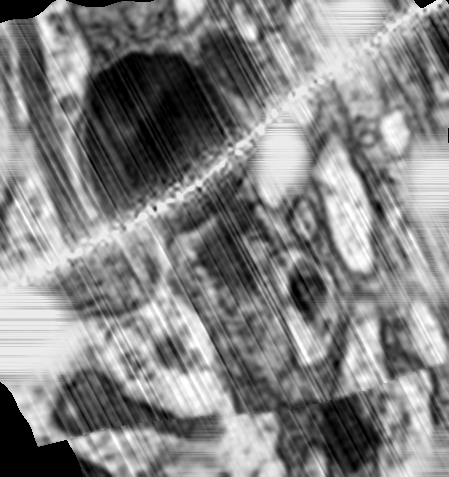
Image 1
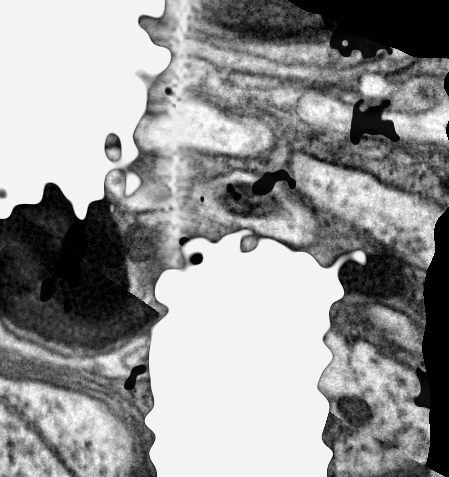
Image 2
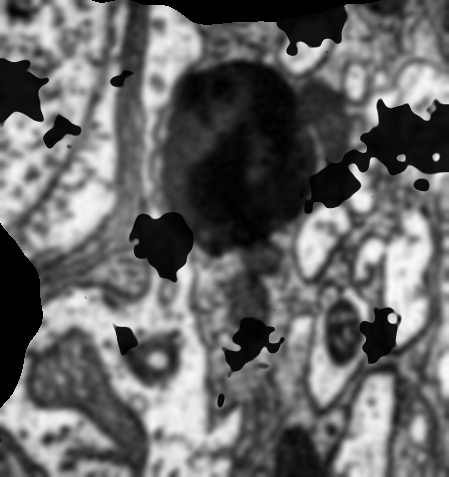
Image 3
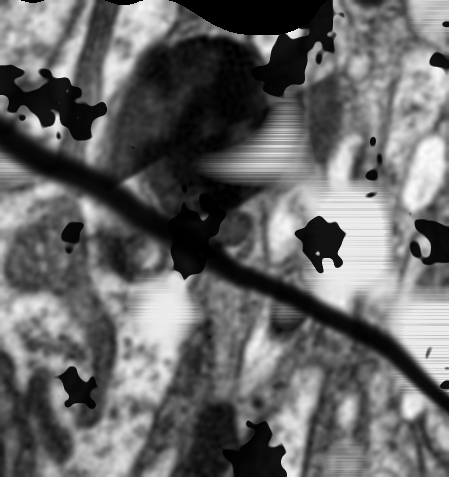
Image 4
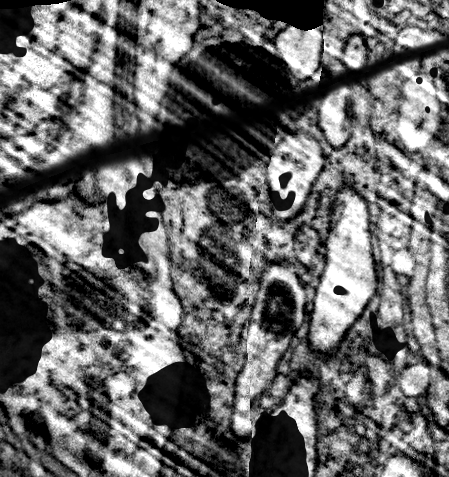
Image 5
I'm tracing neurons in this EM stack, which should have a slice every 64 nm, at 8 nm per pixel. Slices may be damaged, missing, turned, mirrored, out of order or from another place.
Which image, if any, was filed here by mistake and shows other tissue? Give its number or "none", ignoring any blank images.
none

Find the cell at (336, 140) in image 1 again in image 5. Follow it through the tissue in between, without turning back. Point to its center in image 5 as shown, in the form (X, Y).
(351, 276)

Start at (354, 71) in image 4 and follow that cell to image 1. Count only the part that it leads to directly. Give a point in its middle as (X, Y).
(244, 20)

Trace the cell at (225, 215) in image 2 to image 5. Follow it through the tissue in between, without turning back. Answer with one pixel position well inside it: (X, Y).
(278, 311)

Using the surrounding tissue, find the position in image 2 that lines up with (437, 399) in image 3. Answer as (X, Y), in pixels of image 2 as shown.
(346, 124)

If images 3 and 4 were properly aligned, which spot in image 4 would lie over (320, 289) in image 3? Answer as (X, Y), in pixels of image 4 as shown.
(282, 264)

